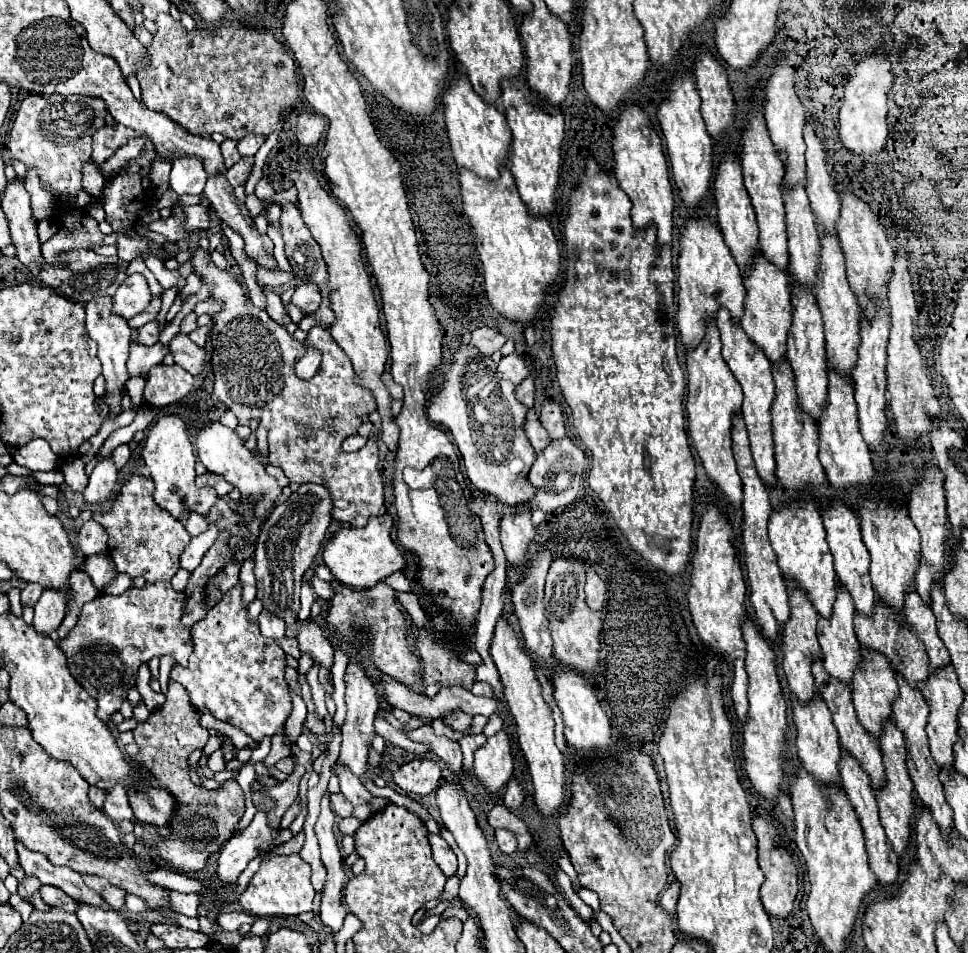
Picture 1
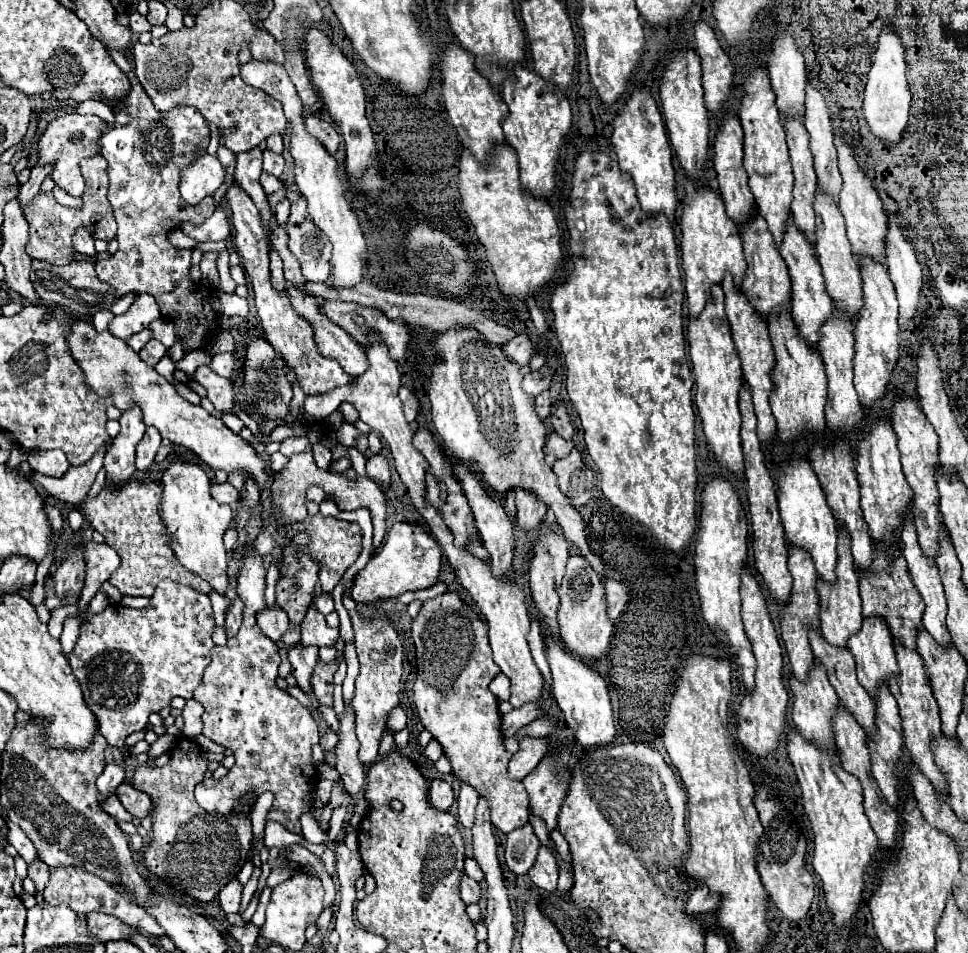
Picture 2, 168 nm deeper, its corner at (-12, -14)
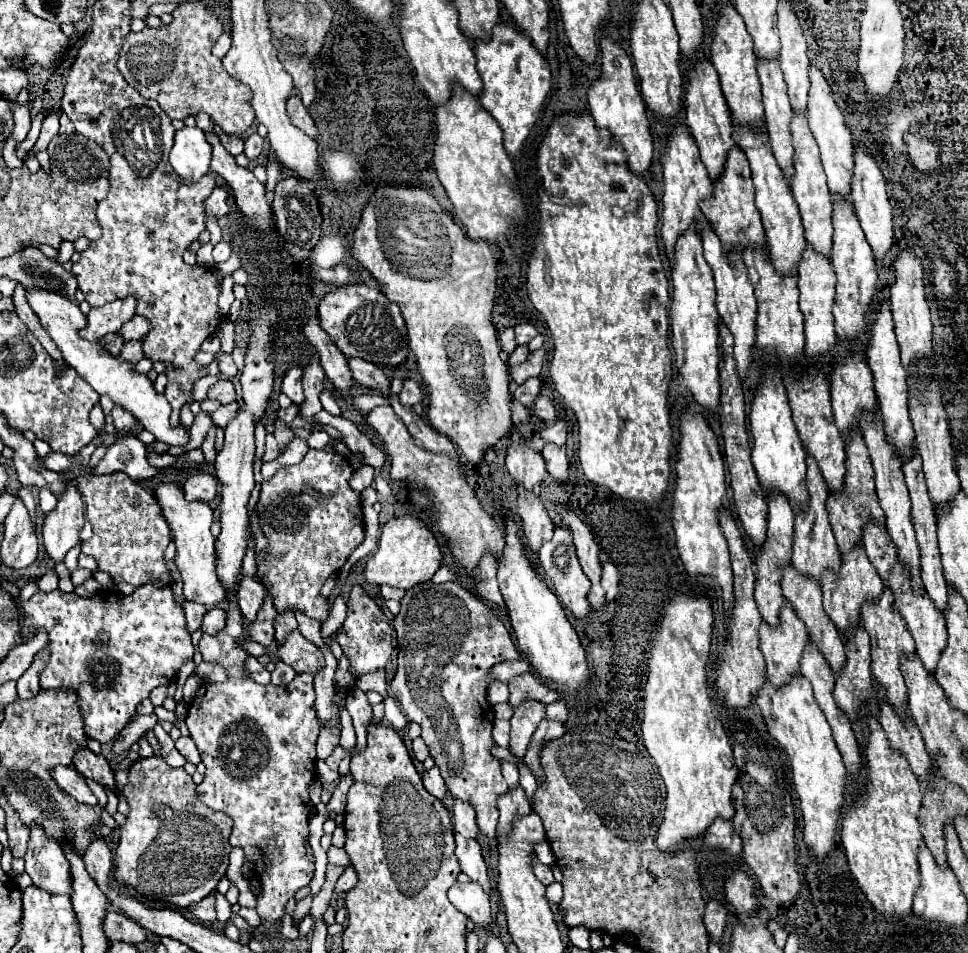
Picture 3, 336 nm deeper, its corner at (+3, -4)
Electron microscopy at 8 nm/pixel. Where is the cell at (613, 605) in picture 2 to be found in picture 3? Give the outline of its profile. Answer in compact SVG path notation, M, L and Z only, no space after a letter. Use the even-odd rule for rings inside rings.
M612 562L604 564L604 570L602 570L602 588L604 588L607 602L614 600L620 590L620 573Z

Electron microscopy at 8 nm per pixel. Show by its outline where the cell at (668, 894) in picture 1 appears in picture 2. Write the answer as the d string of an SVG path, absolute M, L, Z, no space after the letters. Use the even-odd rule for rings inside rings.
M699 886L693 890L693 894L689 896L687 900L687 906L685 906L685 912L689 916L699 916L699 914L705 914L705 912L711 912L715 910L719 904L719 896L717 894L711 894L707 890L707 886Z

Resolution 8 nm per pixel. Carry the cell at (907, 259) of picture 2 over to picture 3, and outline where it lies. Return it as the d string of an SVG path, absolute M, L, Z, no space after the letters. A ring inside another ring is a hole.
M862 146L854 148L854 176L850 182L852 190L850 190L850 200L854 204L856 216L860 218L860 226L866 234L868 244L874 250L874 256L878 260L882 260L886 256L886 252L894 246L894 230L892 230L892 206L888 202L888 194L886 194L886 180L876 164L876 160L872 158L872 154L868 154Z

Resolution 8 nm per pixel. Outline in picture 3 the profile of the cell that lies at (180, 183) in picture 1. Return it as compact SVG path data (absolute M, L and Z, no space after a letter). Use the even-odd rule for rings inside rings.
M196 126L176 130L170 164L184 182L196 182L210 170L210 144Z

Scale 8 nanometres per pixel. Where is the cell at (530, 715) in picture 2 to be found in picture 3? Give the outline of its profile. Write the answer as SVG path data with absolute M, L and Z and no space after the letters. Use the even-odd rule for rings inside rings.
M532 672L514 676L508 682L508 688L510 688L510 700L508 702L512 706L518 706L522 700L538 700L538 702L544 702L544 704L552 704L552 702L562 698L562 694L558 690L548 688L540 680L540 676L532 674Z

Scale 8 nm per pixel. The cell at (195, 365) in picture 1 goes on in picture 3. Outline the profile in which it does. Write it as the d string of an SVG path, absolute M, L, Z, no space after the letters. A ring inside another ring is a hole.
M216 382L210 390L208 390L210 398L216 398L220 404L230 404L236 400L236 392L234 392L234 384L232 382Z

